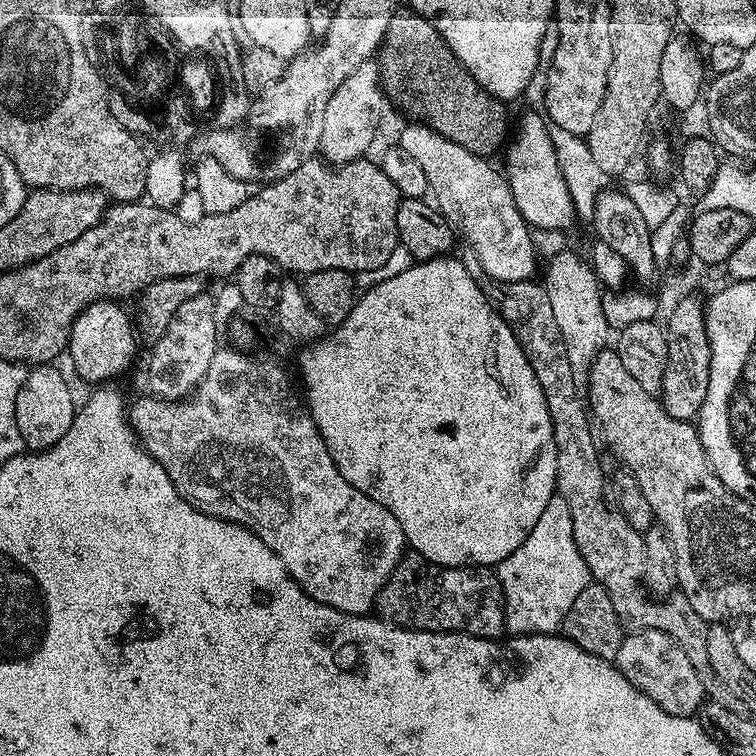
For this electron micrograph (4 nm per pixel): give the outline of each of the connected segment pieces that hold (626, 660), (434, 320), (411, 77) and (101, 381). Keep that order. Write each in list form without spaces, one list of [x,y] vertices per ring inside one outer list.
[[[642,628],[629,631],[614,663],[617,670],[639,692],[646,694],[646,698],[650,698],[658,706],[662,706],[666,714],[695,717],[705,703],[706,693],[702,678],[698,678],[694,666],[690,666],[690,658],[686,658],[682,646],[678,646],[678,642],[674,642],[674,638],[670,638],[670,634],[662,630]]]
[[[452,259],[414,262],[410,270],[402,270],[402,274],[386,278],[386,282],[378,282],[378,286],[367,289],[352,305],[342,323],[305,347],[308,349],[300,356],[299,383],[302,388],[304,383],[308,412],[314,418],[314,426],[318,426],[322,442],[326,442],[326,450],[330,450],[330,458],[334,458],[334,466],[338,466],[338,474],[342,474],[342,478],[350,482],[354,490],[362,490],[366,498],[374,498],[374,502],[386,506],[386,510],[398,518],[398,526],[402,526],[407,547],[415,555],[447,568],[495,566],[514,554],[522,542],[526,542],[526,534],[534,530],[542,510],[546,510],[546,502],[557,495],[558,458],[554,446],[554,426],[550,422],[550,410],[546,406],[542,386],[538,386],[538,378],[518,338],[514,338],[510,326],[485,298],[476,280],[470,278],[463,263],[459,259]]]
[[[408,6],[397,8],[390,26],[386,26],[378,63],[385,97],[400,104],[402,111],[412,115],[409,117],[427,124],[442,138],[466,146],[470,154],[492,158],[500,147],[500,151],[505,147],[510,136],[509,105],[474,82],[470,70],[458,62],[442,34],[425,16],[419,16]]]
[[[99,300],[83,308],[72,324],[66,356],[72,359],[73,370],[88,386],[104,386],[116,382],[136,356],[136,336],[132,333],[134,320],[128,317],[122,305],[114,300]]]

